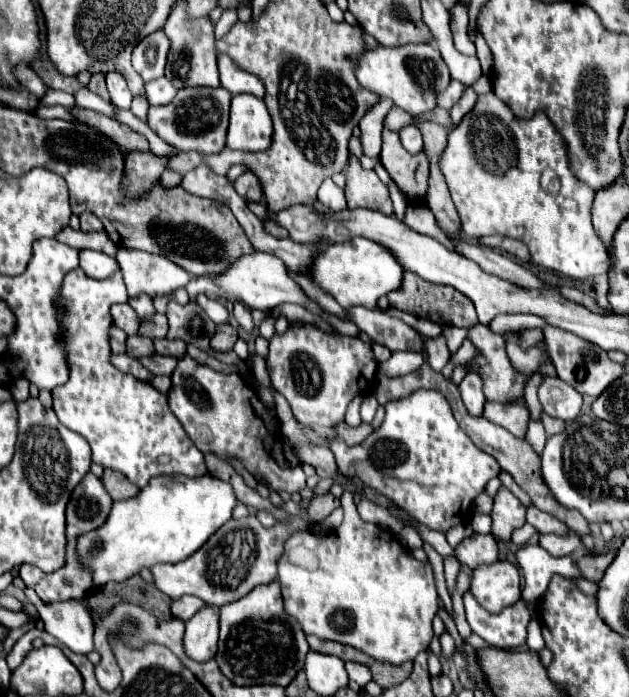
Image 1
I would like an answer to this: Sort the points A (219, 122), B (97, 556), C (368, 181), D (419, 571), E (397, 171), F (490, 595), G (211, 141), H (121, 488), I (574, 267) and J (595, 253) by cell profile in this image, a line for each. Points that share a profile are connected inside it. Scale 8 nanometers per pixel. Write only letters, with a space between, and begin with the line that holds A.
A G
B
C
D
E
F
H
I J

